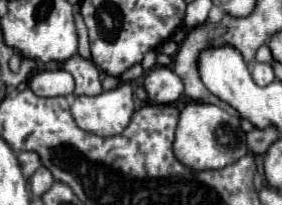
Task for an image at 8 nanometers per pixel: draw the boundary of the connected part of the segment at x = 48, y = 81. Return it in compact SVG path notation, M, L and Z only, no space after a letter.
M47 69L35 75L35 79L29 83L31 91L39 97L57 97L57 95L69 95L73 93L73 77L71 73L63 69Z

